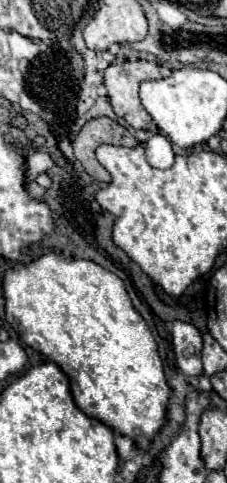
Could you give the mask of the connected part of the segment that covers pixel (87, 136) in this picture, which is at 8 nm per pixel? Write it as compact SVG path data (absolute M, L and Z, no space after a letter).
M106 116L90 120L80 130L80 134L74 138L74 142L72 142L74 156L80 160L84 170L96 182L110 182L112 178L102 168L102 164L96 160L94 152L100 144L116 144L116 142L124 142L124 146L136 146L138 144L138 140L124 126L120 126L118 122L114 122Z

